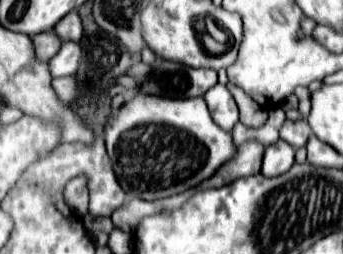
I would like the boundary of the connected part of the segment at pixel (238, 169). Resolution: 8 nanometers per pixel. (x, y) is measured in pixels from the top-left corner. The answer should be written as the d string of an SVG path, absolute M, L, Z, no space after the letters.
M245 142L241 144L241 152L237 152L235 160L229 160L229 164L223 164L213 178L199 184L199 188L221 188L225 184L231 184L237 178L253 176L261 172L261 160L263 160L263 146L257 142Z

